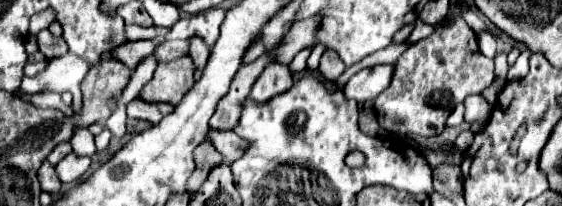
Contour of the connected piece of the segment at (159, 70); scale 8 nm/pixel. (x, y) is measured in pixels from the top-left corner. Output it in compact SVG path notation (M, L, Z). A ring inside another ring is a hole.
M180 57L168 63L158 63L154 77L150 83L146 83L138 97L146 103L170 103L176 107L186 91L194 85L194 63L190 57Z

